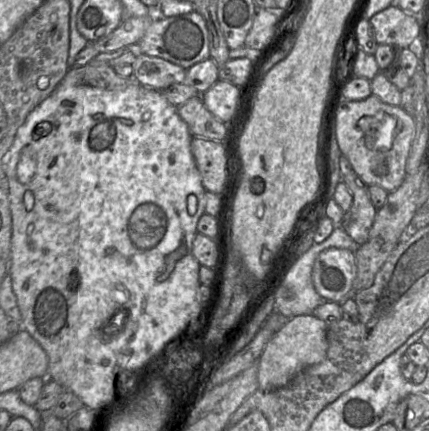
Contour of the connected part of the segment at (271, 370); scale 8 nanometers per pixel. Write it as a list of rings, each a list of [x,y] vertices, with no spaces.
[[[312,314],[290,318],[266,344],[258,364],[258,387],[271,391],[285,386],[298,373],[309,366],[322,362],[327,353],[328,325]]]

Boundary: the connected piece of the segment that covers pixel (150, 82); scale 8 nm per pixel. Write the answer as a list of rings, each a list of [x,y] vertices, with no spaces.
[[[142,54],[132,64],[133,75],[147,88],[164,90],[173,84],[184,83],[187,70],[159,57]]]

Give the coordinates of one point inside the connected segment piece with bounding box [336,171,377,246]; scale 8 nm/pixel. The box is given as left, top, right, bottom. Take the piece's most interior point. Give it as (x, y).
(357, 221)

